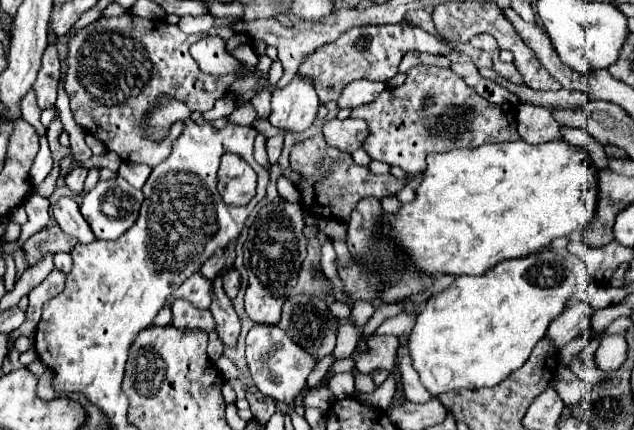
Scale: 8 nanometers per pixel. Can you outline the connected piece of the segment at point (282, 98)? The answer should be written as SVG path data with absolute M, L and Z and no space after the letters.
M294 75L294 79L286 87L272 91L270 123L294 133L306 131L316 119L318 105L320 101L316 89L312 87L312 79Z

